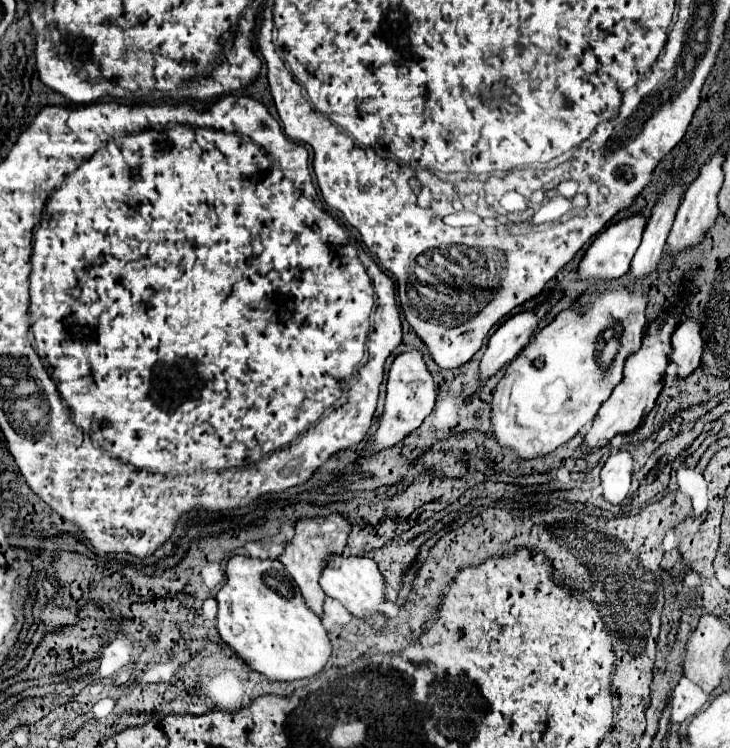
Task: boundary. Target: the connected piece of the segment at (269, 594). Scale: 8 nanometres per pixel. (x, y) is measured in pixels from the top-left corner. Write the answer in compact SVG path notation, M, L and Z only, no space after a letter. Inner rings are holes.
M234 555L226 567L226 585L220 587L216 629L220 639L252 671L270 681L298 681L320 673L332 645L320 619L308 609L300 589L280 561L262 561Z

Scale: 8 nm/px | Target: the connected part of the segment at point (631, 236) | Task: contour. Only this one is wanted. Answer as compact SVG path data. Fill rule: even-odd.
M634 215L634 217L628 217L628 219L622 219L620 223L616 225L610 225L606 231L602 231L594 243L586 249L578 269L576 269L576 279L578 281L612 281L612 279L618 279L622 275L628 273L630 269L630 261L640 245L640 239L642 239L642 231L646 227L646 219L644 215Z

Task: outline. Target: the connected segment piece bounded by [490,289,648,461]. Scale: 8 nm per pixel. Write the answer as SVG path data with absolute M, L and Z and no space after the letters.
M628 289L604 291L600 297L584 295L574 309L562 311L520 351L504 371L492 397L490 435L500 447L516 453L520 459L536 459L552 453L560 445L578 435L596 415L596 409L610 397L612 389L622 381L626 359L642 345L646 295Z

